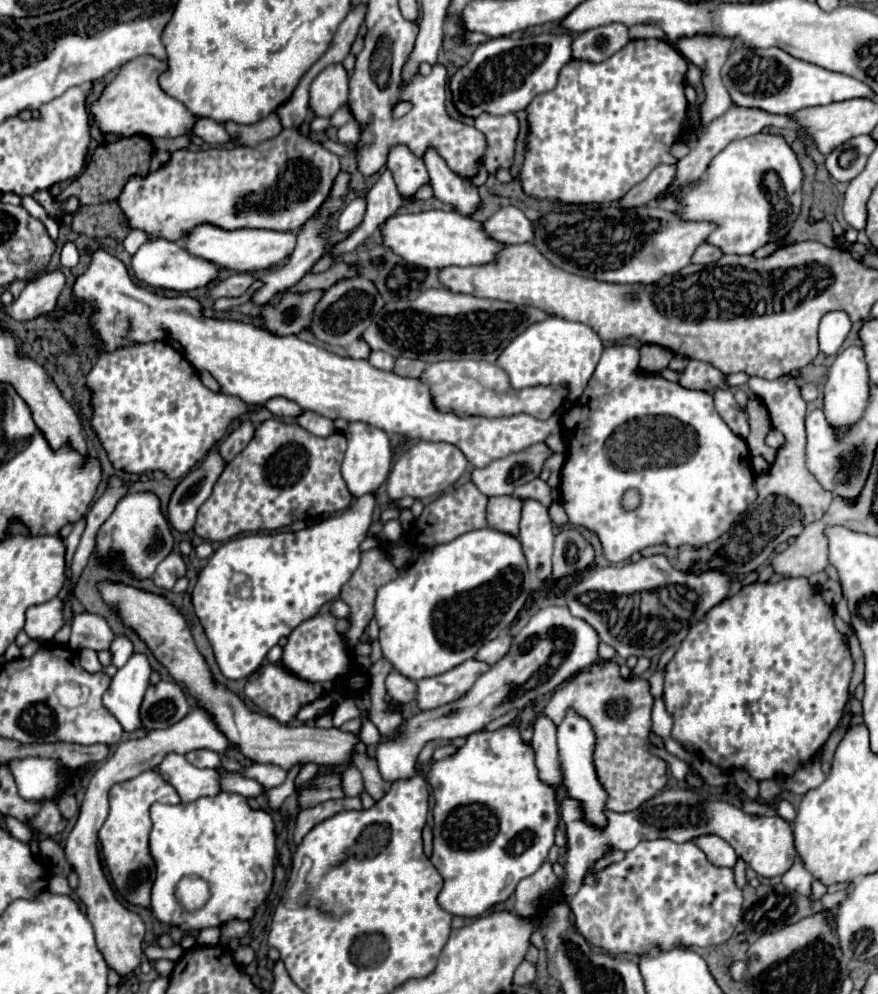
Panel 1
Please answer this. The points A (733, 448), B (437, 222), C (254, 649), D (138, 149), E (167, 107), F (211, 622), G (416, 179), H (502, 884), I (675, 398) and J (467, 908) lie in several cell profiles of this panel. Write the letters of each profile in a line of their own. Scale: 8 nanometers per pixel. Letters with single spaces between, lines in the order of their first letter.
A I
B
C F
D
E
G
H J

